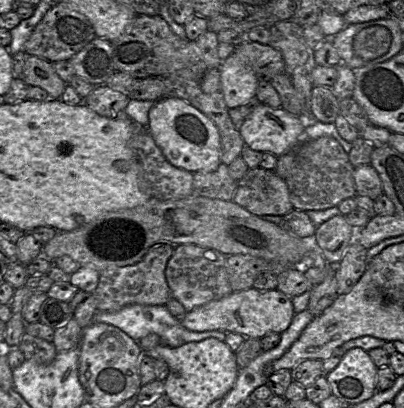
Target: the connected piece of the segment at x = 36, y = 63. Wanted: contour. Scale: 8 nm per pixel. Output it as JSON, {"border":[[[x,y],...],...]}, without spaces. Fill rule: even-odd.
{"border":[[[34,55],[26,56],[22,80],[29,86],[44,89],[51,99],[60,99],[67,85],[55,72],[51,62]]]}

